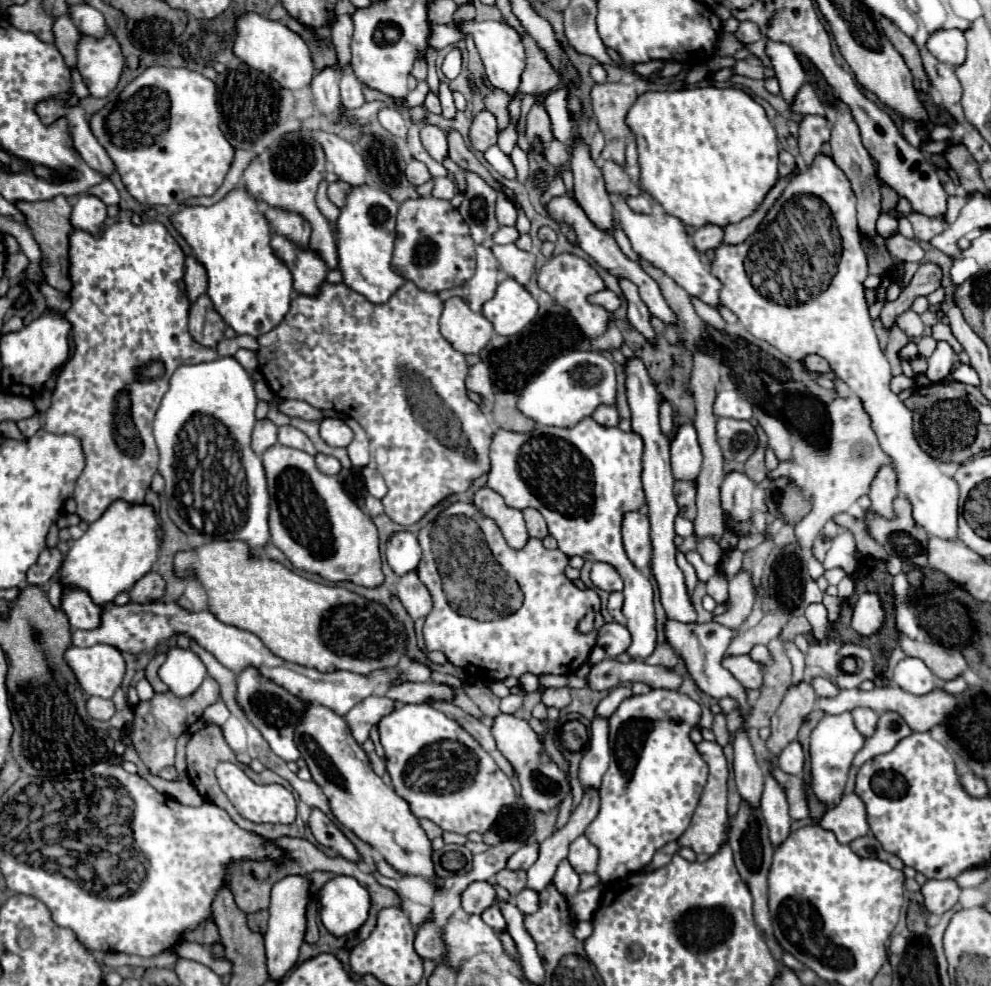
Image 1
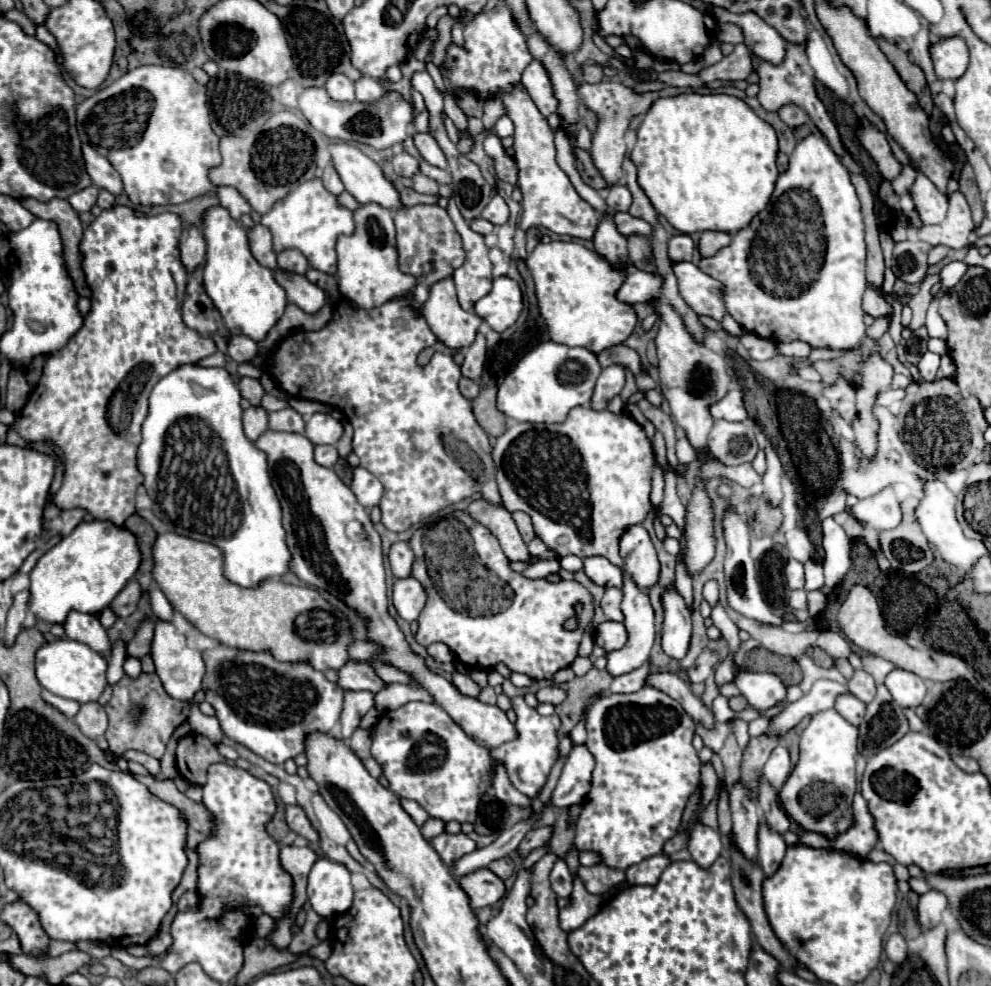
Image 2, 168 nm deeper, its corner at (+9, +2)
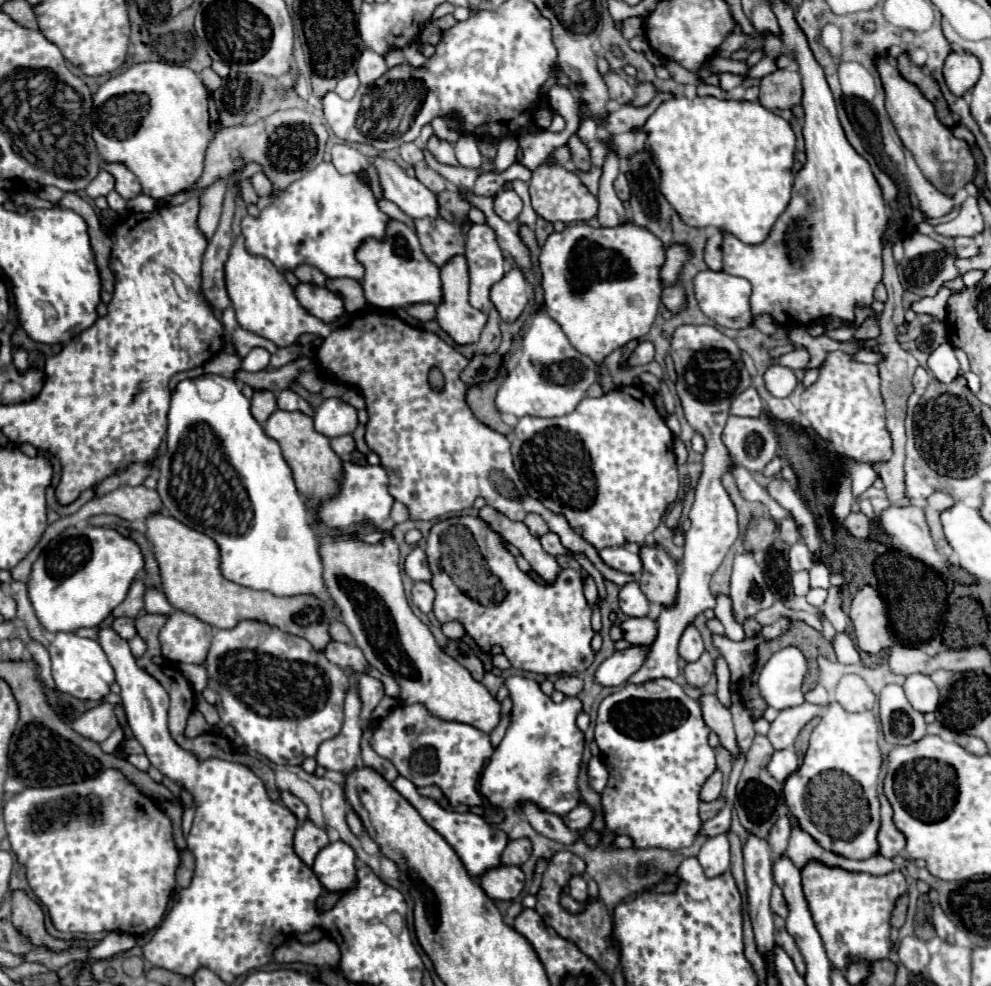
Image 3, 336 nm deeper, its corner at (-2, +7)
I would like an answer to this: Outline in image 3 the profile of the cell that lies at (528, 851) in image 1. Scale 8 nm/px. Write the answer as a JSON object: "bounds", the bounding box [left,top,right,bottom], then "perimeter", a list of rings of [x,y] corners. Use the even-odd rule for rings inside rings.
{"bounds":[562,803,592,831],"perimeter":[[[580,803],[580,805],[574,807],[570,813],[566,813],[566,815],[562,817],[562,821],[564,821],[564,825],[566,825],[568,829],[572,829],[572,831],[582,831],[582,829],[586,829],[588,823],[592,821],[592,811],[590,811],[588,805]]]}

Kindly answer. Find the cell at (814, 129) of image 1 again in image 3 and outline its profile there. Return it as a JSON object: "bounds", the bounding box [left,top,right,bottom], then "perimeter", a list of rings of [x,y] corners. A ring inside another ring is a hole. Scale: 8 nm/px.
{"bounds":[760,67,802,109],"perimeter":[[[794,67],[776,69],[760,83],[760,103],[766,109],[792,109],[802,103],[802,93],[800,73]]]}

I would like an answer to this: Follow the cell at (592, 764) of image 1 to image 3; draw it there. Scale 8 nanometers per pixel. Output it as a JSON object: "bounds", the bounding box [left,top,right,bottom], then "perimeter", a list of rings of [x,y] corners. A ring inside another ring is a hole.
{"bounds":[588,755,608,793],"perimeter":[[[596,755],[590,757],[590,763],[588,763],[588,785],[596,793],[600,793],[606,787],[606,783],[608,783],[608,771],[606,771],[602,759],[596,757]]]}

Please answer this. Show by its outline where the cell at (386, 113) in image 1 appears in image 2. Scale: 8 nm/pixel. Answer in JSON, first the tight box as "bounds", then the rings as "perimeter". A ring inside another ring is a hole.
{"bounds":[355,76,383,100],"perimeter":[[[361,76],[357,82],[355,82],[355,94],[357,94],[357,100],[377,100],[377,96],[381,96],[383,86],[377,78],[371,78],[371,76]]]}

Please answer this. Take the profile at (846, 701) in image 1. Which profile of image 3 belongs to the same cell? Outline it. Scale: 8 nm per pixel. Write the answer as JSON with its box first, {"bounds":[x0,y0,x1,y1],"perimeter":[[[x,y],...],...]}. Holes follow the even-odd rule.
{"bounds":[768,701,822,749],"perimeter":[[[806,701],[800,707],[788,707],[788,709],[780,711],[768,731],[768,739],[774,745],[774,749],[792,747],[800,729],[810,719],[814,719],[820,711],[822,711],[822,705],[814,705],[814,703],[806,703]]]}

